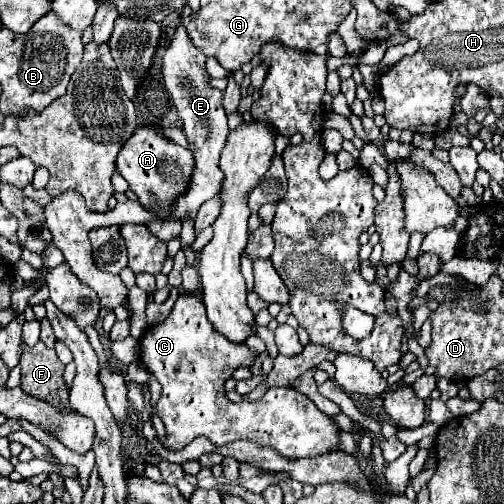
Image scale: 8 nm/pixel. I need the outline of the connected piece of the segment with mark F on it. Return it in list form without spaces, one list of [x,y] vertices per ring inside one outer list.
[[[21,339],[23,343],[23,349],[21,349],[21,389],[37,399],[43,399],[47,403],[51,403],[53,407],[57,407],[59,411],[65,411],[65,413],[71,413],[67,407],[69,407],[69,391],[63,383],[63,369],[65,365],[57,359],[55,351],[45,347],[41,341],[35,345],[35,347],[27,347],[25,341]]]

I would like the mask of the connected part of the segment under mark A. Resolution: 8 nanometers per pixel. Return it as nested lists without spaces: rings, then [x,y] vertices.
[[[139,127],[121,149],[117,157],[117,171],[125,177],[129,189],[139,197],[139,203],[155,211],[159,219],[167,221],[171,219],[171,209],[167,207],[167,203],[171,203],[175,195],[187,191],[187,183],[191,183],[193,161],[195,159],[189,149],[171,143],[153,127]]]

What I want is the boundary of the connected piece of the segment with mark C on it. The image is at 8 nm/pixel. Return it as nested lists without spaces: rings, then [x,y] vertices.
[[[181,293],[171,315],[159,323],[145,329],[145,335],[139,341],[141,347],[141,363],[147,367],[147,371],[161,383],[163,395],[157,403],[157,413],[165,425],[165,449],[169,451],[181,451],[185,445],[189,445],[195,437],[203,435],[207,437],[215,447],[221,447],[225,443],[237,441],[237,439],[249,439],[253,443],[259,443],[261,447],[273,447],[287,459],[297,457],[315,457],[327,451],[335,451],[337,447],[337,433],[339,429],[333,425],[333,421],[321,413],[315,403],[305,397],[303,393],[297,393],[293,387],[271,387],[261,399],[251,403],[231,403],[225,397],[225,379],[231,377],[231,373],[241,365],[251,365],[257,355],[253,355],[245,343],[231,343],[223,335],[219,335],[211,323],[207,321],[203,301],[197,295]]]

